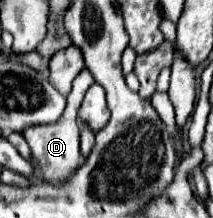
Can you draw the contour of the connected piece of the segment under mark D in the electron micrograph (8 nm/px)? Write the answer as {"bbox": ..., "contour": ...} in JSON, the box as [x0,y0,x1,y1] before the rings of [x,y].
{"bbox":[22,70,94,182],"contour":[[[82,70],[74,84],[72,84],[72,90],[67,97],[66,110],[64,116],[58,124],[46,124],[46,126],[30,126],[26,128],[22,134],[30,146],[30,152],[32,152],[32,164],[36,166],[36,170],[42,174],[42,180],[44,182],[66,182],[74,172],[76,168],[80,166],[80,128],[78,128],[78,108],[80,108],[80,102],[86,94],[86,90],[94,84],[94,78],[90,74],[90,70]]]}

